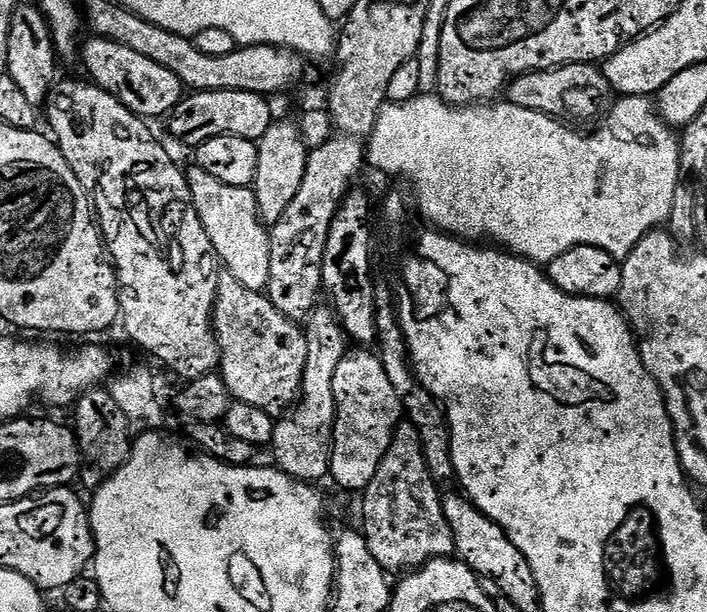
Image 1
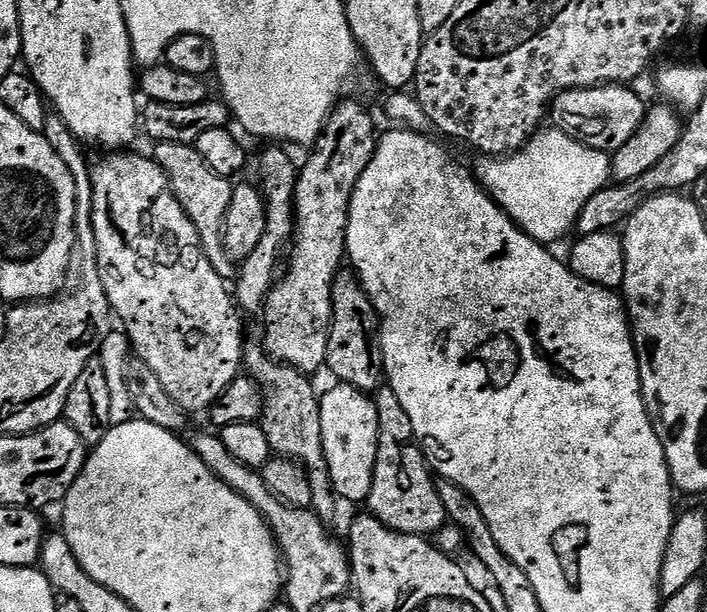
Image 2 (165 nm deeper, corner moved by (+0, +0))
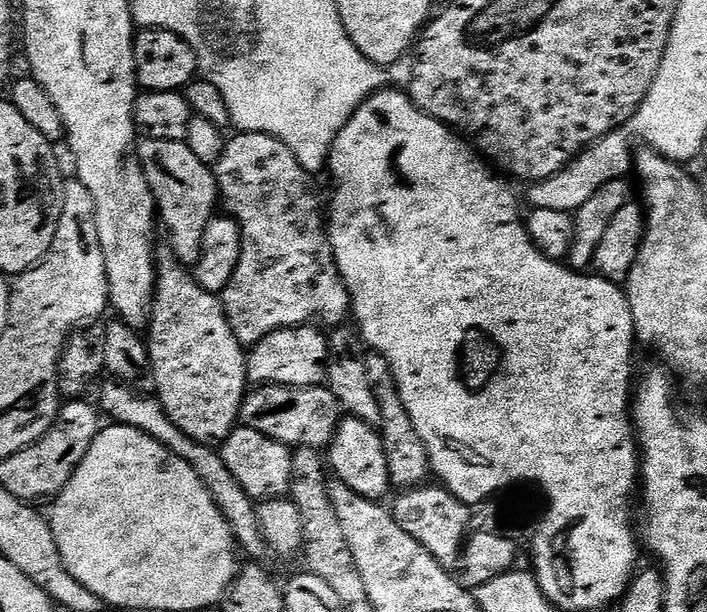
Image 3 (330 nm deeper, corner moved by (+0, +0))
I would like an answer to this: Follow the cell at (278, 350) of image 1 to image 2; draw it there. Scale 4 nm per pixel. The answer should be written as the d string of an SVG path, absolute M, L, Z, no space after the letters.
M249 343L244 350L243 367L263 389L264 410L260 414L259 425L264 429L273 453L277 457L295 460L307 469L310 490L312 491L313 512L328 522L336 512L338 497L332 488L330 474L322 446L322 418L320 417L320 396L311 384L309 377L289 364L272 359L259 343Z

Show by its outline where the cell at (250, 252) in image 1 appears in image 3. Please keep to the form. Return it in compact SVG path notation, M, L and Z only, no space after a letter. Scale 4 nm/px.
M141 139L138 144L140 165L146 182L156 199L159 223L168 231L170 251L181 264L194 266L200 260L202 238L206 226L214 219L218 208L218 189L215 171L198 162L198 154L184 140L162 142Z

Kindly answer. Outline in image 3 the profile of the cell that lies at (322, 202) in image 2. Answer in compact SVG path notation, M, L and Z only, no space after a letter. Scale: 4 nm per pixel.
M304 324L300 328L283 328L262 338L262 342L251 345L246 356L249 385L277 384L291 388L321 387L328 378L329 337L323 336L319 330L321 331L319 327L312 324Z

